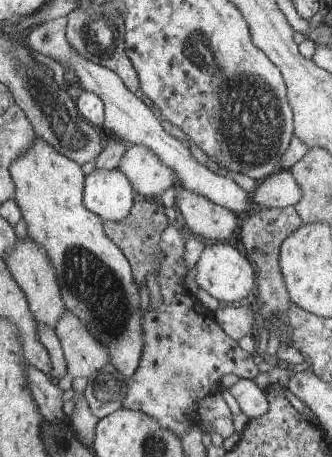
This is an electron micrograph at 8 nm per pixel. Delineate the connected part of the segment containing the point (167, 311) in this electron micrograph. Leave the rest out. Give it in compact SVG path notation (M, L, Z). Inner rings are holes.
M172 225L166 228L163 233L163 242L160 244L160 272L157 279L161 288L162 304L156 310L148 308L143 320L146 345L136 375L127 380L125 387L127 395L123 406L125 409L141 410L141 412L153 416L165 428L172 430L172 433L180 437L193 425L202 428L199 414L200 404L204 398L223 389L223 378L227 378L227 374L236 374L241 379L253 379L261 374L255 353L251 349L245 349L238 340L231 338L217 322L214 311L205 307L183 286L190 269L185 264L187 263L187 245L188 240L183 238L183 230Z

